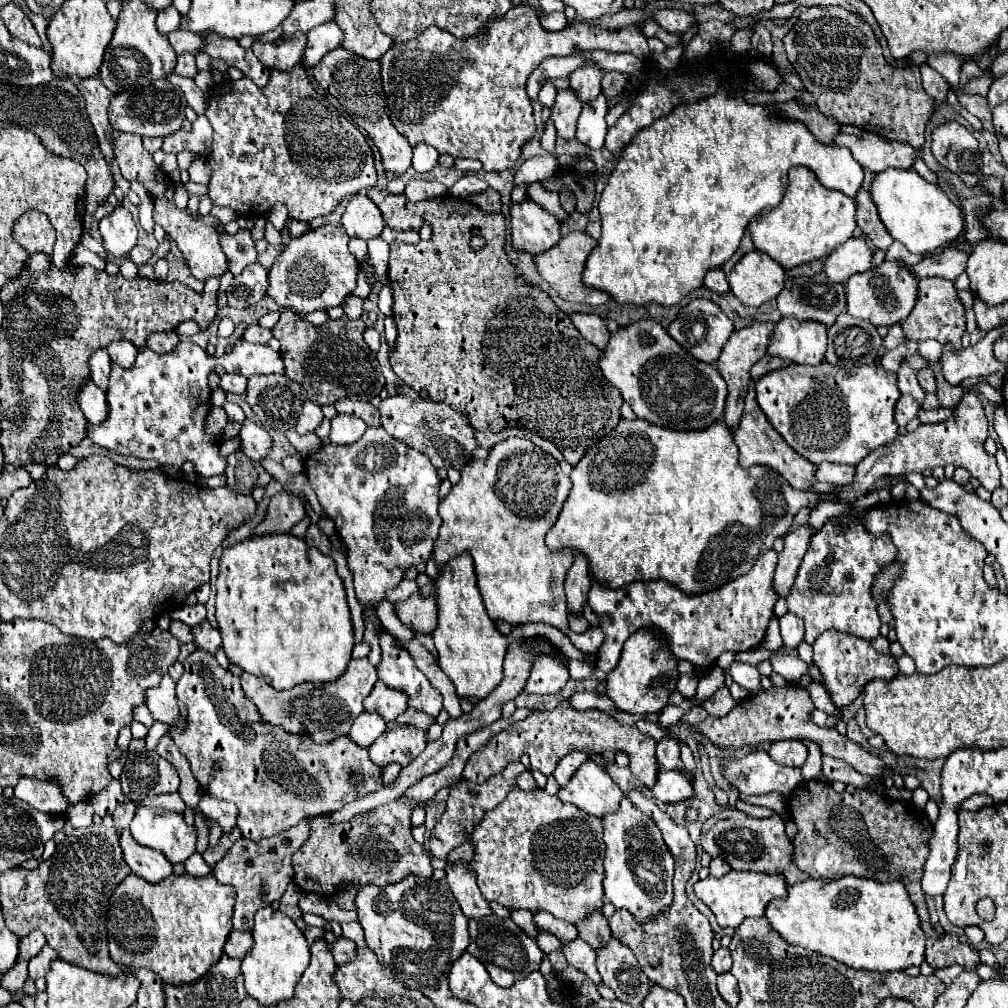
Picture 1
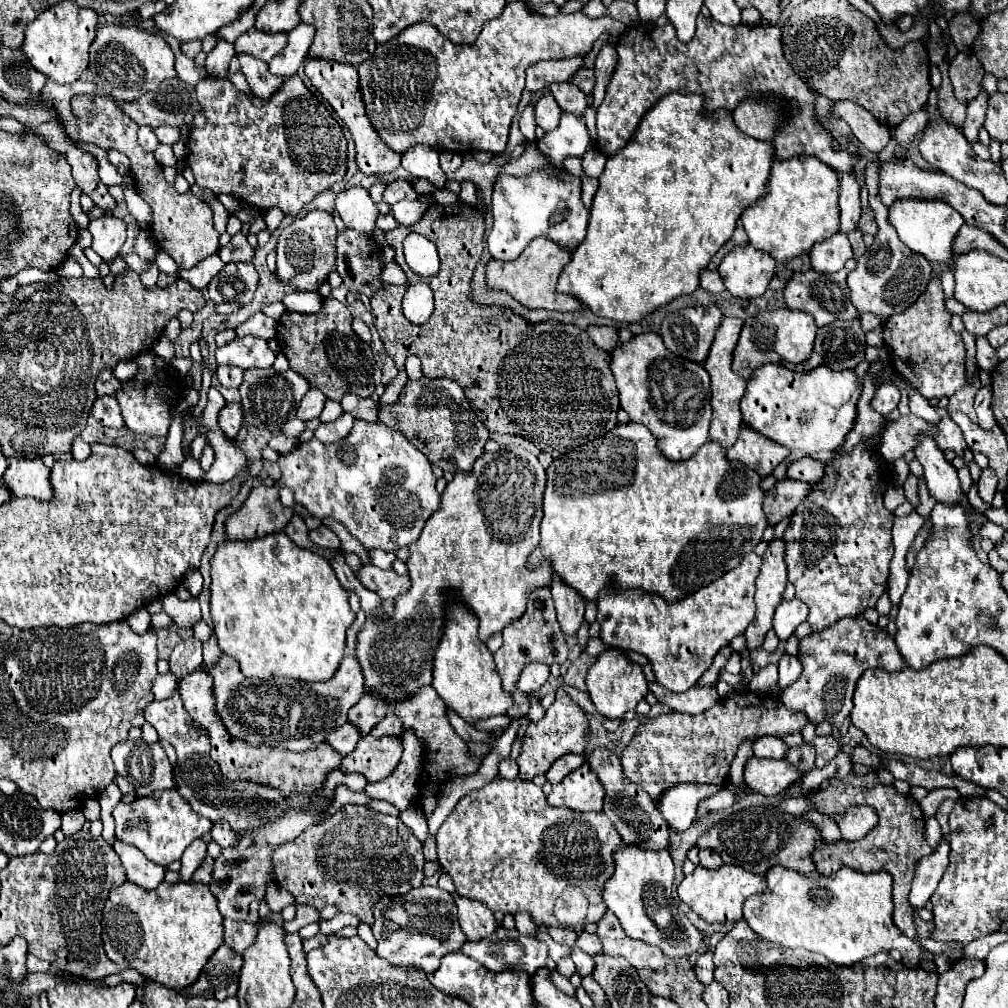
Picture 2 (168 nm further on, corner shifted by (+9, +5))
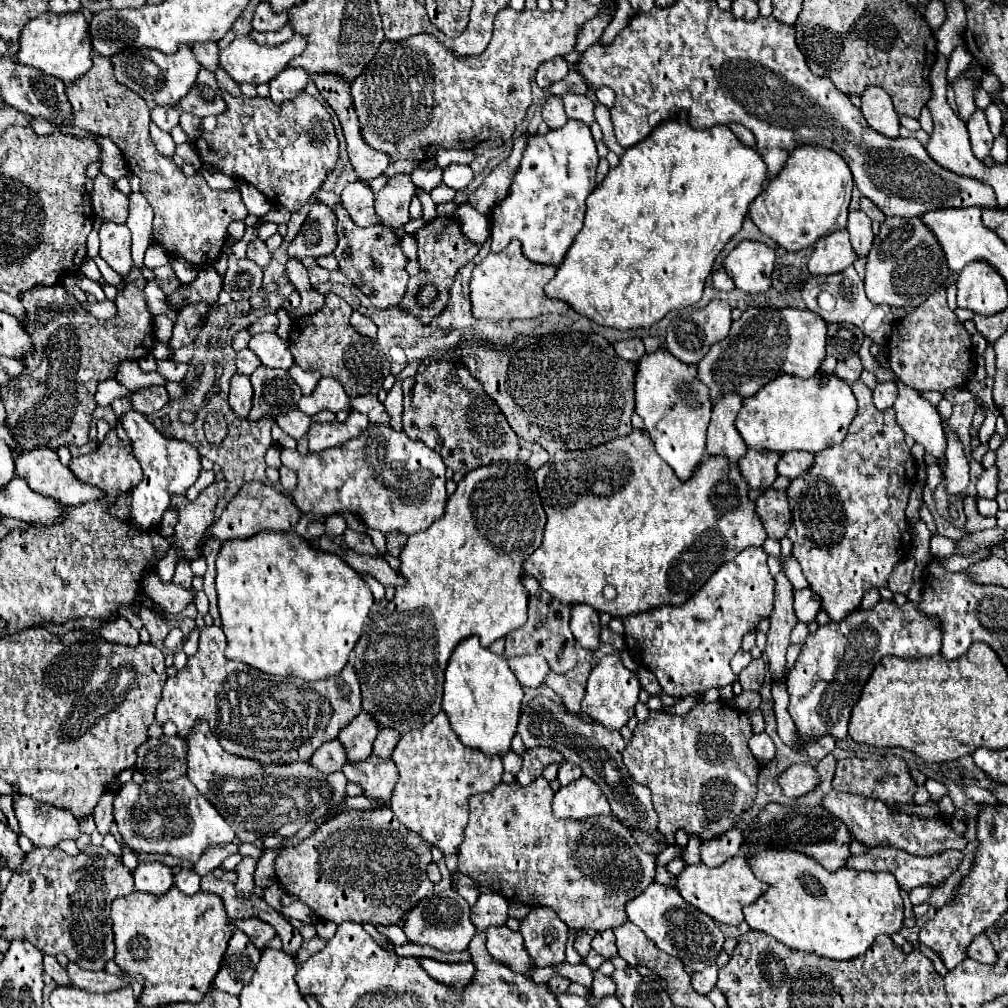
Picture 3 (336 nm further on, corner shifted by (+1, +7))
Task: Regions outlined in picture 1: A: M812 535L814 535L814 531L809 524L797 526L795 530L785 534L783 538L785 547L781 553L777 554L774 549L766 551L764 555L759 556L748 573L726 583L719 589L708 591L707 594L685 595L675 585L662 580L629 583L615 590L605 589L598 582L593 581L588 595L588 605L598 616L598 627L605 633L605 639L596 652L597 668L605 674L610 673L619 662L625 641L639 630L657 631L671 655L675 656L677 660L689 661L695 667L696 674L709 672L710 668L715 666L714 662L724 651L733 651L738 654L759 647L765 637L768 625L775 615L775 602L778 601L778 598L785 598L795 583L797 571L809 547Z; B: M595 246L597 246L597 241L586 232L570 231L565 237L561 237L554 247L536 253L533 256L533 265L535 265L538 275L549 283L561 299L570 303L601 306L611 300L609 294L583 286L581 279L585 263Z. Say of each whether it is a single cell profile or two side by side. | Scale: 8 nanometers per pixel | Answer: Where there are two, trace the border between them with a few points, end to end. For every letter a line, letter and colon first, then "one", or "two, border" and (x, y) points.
A: two, border (778, 554), (771, 585), (771, 589), (778, 597)
B: one

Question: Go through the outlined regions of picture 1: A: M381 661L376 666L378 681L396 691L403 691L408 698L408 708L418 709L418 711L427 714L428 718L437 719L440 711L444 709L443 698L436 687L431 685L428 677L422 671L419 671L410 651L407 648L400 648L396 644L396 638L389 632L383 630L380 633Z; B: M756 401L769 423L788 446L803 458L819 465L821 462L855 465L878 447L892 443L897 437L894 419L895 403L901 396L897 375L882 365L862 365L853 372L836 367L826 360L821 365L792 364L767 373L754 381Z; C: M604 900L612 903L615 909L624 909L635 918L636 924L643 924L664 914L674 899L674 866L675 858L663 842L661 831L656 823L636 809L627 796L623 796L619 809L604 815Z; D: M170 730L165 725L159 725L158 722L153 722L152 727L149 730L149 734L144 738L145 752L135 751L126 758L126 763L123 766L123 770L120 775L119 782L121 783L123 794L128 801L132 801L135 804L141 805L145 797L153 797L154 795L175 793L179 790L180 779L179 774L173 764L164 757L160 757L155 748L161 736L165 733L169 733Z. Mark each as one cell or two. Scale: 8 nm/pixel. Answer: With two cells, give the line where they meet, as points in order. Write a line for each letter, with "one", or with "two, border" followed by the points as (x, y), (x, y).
A: one
B: one
C: one
D: one

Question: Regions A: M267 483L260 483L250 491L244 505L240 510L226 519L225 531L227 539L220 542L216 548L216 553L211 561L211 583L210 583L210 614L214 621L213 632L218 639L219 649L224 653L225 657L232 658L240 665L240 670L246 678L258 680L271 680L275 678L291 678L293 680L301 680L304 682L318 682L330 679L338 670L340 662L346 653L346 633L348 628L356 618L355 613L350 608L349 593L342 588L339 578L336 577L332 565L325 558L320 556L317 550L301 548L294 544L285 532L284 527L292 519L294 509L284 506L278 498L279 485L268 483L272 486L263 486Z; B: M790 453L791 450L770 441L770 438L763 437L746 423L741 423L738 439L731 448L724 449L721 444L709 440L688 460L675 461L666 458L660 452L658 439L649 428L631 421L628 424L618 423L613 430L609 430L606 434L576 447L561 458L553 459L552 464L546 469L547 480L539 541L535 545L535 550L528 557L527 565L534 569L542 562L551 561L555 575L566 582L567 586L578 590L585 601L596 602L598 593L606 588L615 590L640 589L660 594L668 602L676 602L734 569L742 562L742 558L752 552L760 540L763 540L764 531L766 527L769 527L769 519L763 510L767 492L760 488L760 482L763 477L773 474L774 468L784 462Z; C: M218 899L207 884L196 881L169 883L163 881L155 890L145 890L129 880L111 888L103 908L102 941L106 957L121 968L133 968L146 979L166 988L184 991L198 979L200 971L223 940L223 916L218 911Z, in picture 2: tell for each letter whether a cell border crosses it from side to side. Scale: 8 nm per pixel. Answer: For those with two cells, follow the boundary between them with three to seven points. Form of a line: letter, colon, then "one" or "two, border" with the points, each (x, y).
A: two, border (282, 531), (266, 533), (261, 537), (253, 539), (227, 539)
B: two, border (725, 449), (725, 454), (730, 459), (745, 463), (763, 476)
C: one

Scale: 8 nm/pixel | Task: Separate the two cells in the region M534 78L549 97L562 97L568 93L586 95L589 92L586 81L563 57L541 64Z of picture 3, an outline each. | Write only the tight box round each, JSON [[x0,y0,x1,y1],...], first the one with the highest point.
[[535,57,572,91],[547,69,589,97]]

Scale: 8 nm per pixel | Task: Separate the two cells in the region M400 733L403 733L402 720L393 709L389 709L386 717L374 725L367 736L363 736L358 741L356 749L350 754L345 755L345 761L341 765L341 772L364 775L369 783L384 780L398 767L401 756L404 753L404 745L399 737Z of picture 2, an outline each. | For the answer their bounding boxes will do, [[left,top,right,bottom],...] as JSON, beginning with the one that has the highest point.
[[369,709,403,738],[341,733,404,782]]

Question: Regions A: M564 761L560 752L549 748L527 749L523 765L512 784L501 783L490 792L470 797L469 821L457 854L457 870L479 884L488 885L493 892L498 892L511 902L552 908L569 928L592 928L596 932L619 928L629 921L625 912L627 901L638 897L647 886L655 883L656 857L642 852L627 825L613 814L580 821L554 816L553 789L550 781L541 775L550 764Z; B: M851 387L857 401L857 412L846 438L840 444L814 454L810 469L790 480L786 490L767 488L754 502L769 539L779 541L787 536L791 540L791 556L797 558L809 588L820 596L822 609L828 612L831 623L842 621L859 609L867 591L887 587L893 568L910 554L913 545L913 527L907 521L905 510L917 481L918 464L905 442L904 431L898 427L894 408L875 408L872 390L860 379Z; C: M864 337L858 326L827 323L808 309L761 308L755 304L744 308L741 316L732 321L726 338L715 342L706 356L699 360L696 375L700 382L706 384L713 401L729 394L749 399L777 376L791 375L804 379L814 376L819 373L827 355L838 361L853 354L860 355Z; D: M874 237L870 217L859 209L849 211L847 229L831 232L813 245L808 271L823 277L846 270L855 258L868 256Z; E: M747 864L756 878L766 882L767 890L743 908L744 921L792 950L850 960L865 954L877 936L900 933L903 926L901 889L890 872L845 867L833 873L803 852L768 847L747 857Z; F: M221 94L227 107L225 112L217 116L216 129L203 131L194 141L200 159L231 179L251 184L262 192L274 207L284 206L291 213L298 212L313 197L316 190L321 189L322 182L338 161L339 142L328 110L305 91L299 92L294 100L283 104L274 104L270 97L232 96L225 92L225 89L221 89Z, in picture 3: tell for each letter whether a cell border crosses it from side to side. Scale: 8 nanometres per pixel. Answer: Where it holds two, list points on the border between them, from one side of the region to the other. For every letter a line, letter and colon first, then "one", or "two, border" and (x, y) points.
A: two, border (540, 776), (527, 785), (521, 785), (514, 781)
B: two, border (785, 490), (791, 518), (787, 535)
C: two, border (827, 323), (825, 339), (825, 352), (827, 354)
D: two, border (847, 229), (850, 247), (855, 257)
E: one
F: one

